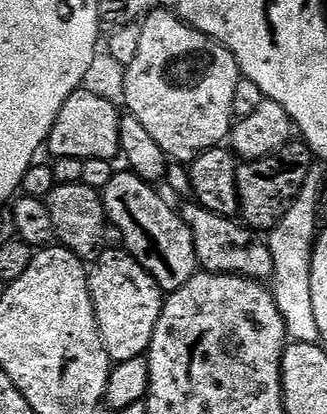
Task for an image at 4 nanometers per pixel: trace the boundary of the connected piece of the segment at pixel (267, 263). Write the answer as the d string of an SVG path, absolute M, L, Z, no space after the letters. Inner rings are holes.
M186 201L180 207L184 225L192 233L192 245L196 245L198 266L211 275L242 275L246 279L270 281L274 277L272 253L269 242L259 232L243 225L237 218L217 215L201 207L196 201Z

